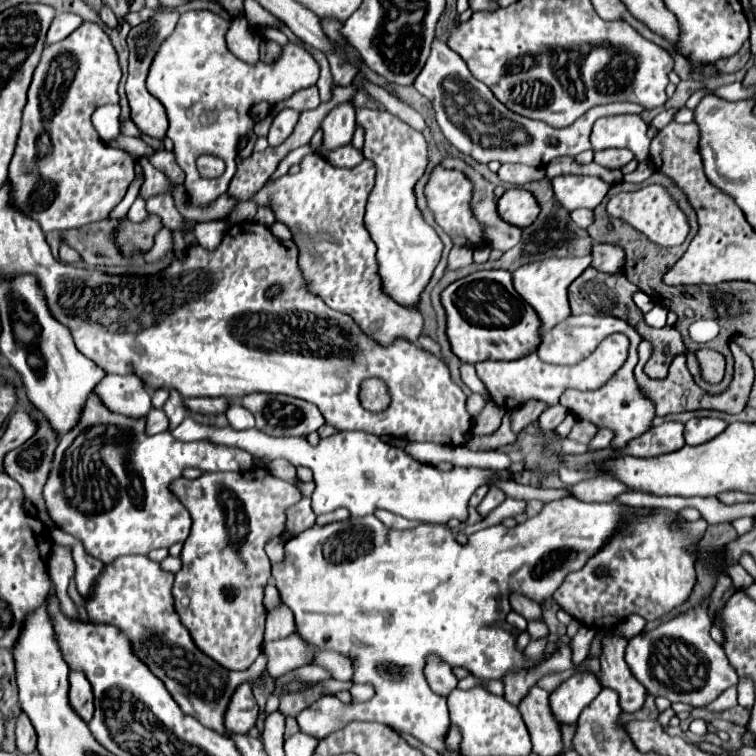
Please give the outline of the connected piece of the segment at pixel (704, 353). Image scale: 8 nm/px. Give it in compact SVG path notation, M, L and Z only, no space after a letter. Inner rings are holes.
M702 348L696 352L696 358L704 366L704 376L716 376L724 374L724 356L718 352L712 352L708 348Z

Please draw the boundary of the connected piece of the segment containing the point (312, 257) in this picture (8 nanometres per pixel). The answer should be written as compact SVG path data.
M310 154L302 160L298 174L284 174L276 180L268 180L262 186L262 190L256 192L250 200L256 202L258 206L270 206L276 220L286 224L294 232L294 242L296 248L300 250L298 266L302 278L306 278L308 292L320 296L332 310L350 314L364 330L364 334L368 334L374 342L380 342L382 346L388 346L398 338L404 338L408 342L418 342L424 324L422 314L396 304L382 292L378 262L376 262L376 246L368 230L364 228L364 208L368 194L372 192L374 186L374 176L376 168L372 160L364 159L358 166L346 170L346 168L334 168L326 162L326 158Z

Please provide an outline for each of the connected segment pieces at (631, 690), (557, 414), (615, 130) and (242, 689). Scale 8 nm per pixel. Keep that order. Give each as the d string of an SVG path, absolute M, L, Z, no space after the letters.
M602 630L606 638L602 640L602 656L600 656L600 670L596 676L600 678L602 688L612 688L620 694L620 704L624 712L638 712L646 700L646 688L630 674L628 664L624 662L626 640L612 636L612 630Z
M556 404L556 406L550 406L538 420L538 426L544 428L544 430L554 430L564 418L566 418L568 410L564 410L564 406Z
M620 114L620 116L604 116L594 122L592 128L592 148L606 150L606 148L628 148L634 152L636 160L648 158L650 140L646 136L648 126L638 114Z
M240 684L226 712L226 728L234 734L246 734L252 726L256 726L258 712L260 708L250 684Z

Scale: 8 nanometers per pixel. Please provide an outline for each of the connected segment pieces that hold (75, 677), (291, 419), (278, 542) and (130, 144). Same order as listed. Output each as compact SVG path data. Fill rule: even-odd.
M70 672L70 704L86 722L90 722L94 714L94 695L84 672Z
M248 394L240 400L240 404L254 414L256 428L272 436L308 436L324 424L324 416L316 410L316 406L282 394Z
M278 536L278 538L272 538L266 546L266 554L270 558L272 564L278 564L284 560L284 540Z
M116 136L112 142L110 142L112 148L120 148L124 152L130 152L130 154L138 154L138 156L150 156L152 154L152 148L138 140L138 138L126 138L126 136Z

